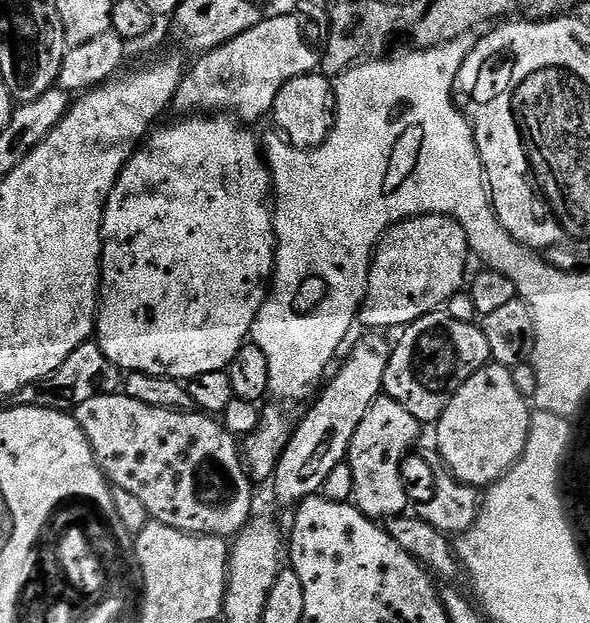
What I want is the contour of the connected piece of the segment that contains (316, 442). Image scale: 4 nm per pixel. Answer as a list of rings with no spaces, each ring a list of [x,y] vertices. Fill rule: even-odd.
[[[366,333],[366,336],[351,349],[346,364],[335,373],[334,380],[323,389],[322,396],[311,405],[310,412],[302,419],[302,424],[299,427],[297,424],[293,428],[272,480],[274,495],[280,502],[297,505],[302,500],[319,494],[324,485],[324,477],[328,477],[328,473],[332,473],[332,469],[336,469],[336,465],[347,458],[350,442],[356,433],[356,425],[360,425],[360,421],[364,421],[364,413],[368,413],[372,401],[383,394],[382,382],[390,360],[392,343],[382,335],[385,334]]]

